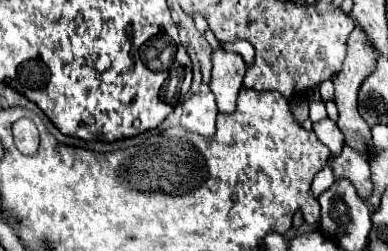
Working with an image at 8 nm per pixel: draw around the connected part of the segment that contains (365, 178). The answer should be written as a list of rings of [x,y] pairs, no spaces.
[[[344,146],[342,154],[330,160],[334,168],[336,178],[350,178],[352,184],[356,186],[358,194],[366,200],[372,192],[372,182],[370,182],[370,158],[366,154],[354,152],[350,146]]]

